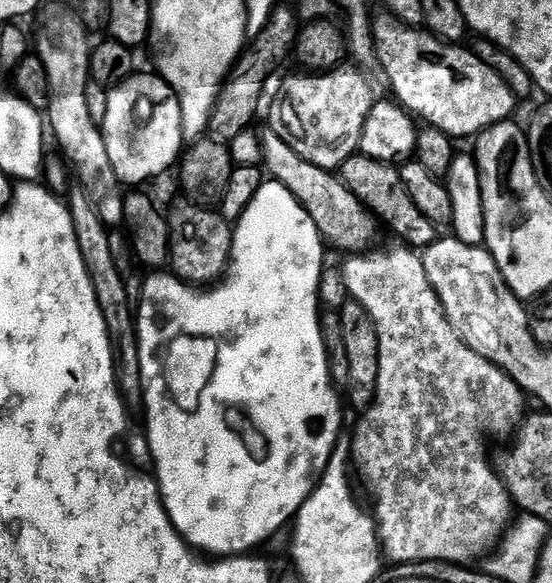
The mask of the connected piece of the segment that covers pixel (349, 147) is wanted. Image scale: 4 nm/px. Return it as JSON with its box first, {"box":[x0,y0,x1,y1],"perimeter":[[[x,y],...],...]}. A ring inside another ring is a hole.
{"box":[270,68,376,172],"perimeter":[[[335,68],[329,72],[306,72],[302,75],[303,78],[286,78],[278,86],[278,91],[274,94],[274,99],[270,102],[270,126],[274,129],[274,134],[280,141],[286,145],[285,149],[293,154],[295,158],[301,159],[304,162],[310,163],[311,166],[318,170],[325,170],[327,172],[334,172],[334,169],[345,167],[351,161],[354,155],[359,153],[358,145],[360,144],[360,136],[364,132],[364,120],[368,120],[368,112],[376,101],[376,95],[370,91],[370,82],[358,70],[344,70],[345,68]]]}

